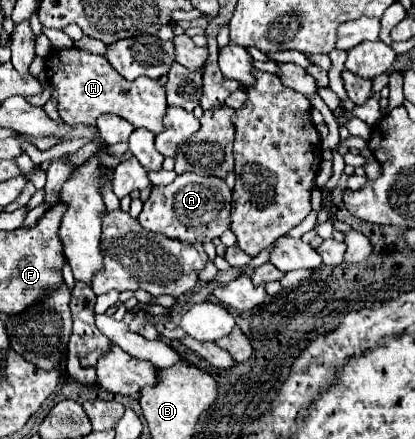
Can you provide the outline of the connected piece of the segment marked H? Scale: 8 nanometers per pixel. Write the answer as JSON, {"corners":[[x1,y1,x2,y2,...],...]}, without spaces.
{"corners":[[53,49,47,59,47,77,53,83,53,97,57,99,59,115,69,125,93,125,99,115,113,113,133,123,135,127,145,127,155,135,163,131,163,113,167,111,165,89,155,79,139,77,135,81,125,81,107,65,103,55,93,55,81,49]]}

